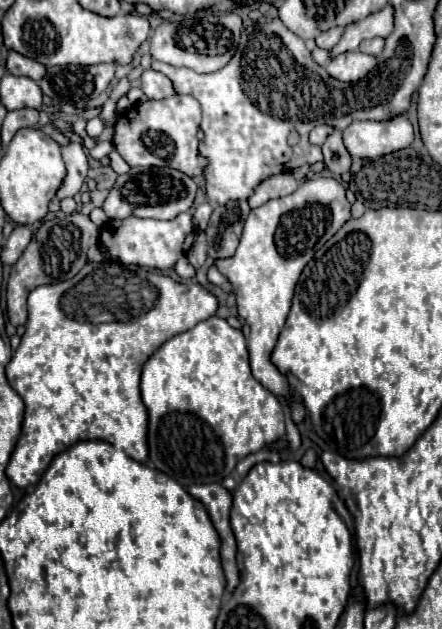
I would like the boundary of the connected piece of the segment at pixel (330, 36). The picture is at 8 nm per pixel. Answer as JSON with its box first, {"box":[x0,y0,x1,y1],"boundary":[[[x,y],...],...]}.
{"box":[317,26,345,50],"boundary":[[[337,26],[337,28],[333,28],[333,30],[321,32],[321,34],[317,36],[317,46],[319,46],[319,48],[325,48],[325,50],[331,50],[331,48],[339,42],[343,30],[345,30],[343,26]]]}

